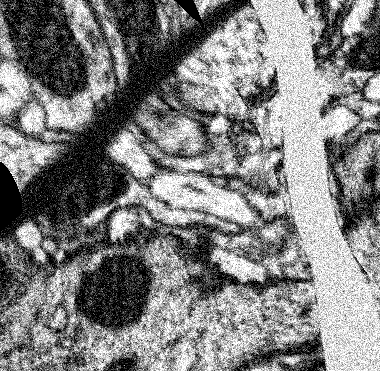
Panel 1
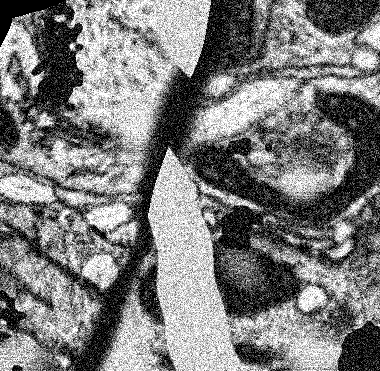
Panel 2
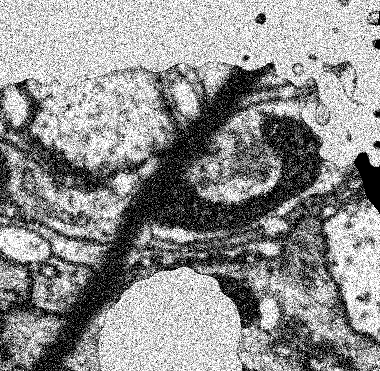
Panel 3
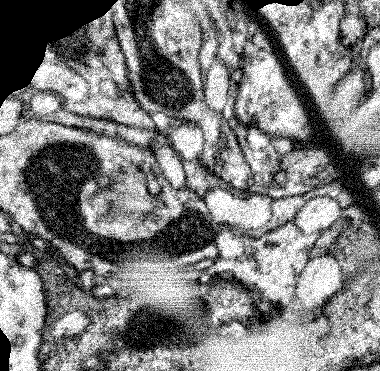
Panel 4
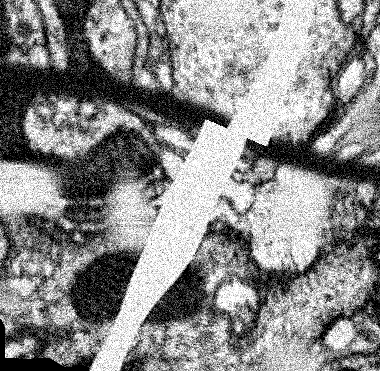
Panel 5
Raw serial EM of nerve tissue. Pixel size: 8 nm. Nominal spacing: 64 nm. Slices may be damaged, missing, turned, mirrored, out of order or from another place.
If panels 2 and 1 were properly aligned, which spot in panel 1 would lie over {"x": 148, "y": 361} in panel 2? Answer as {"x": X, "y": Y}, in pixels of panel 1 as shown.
{"x": 136, "y": 370}

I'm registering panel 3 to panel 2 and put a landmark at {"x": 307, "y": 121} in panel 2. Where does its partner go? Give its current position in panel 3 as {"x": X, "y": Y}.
{"x": 249, "y": 142}

